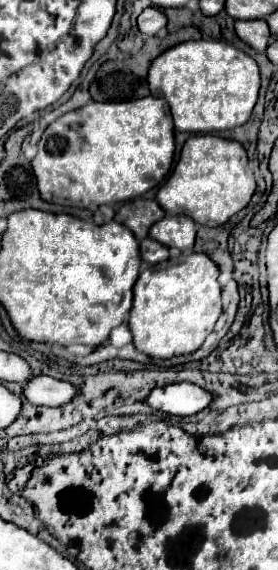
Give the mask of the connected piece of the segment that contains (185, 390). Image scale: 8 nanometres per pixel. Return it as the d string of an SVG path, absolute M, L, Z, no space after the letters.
M173 383L153 389L145 403L169 415L191 417L213 403L213 393L203 387L197 387L195 383Z

